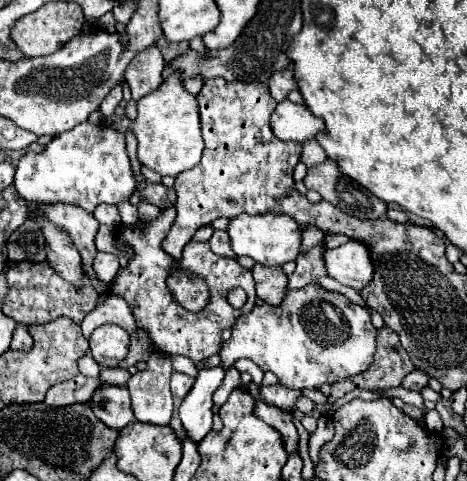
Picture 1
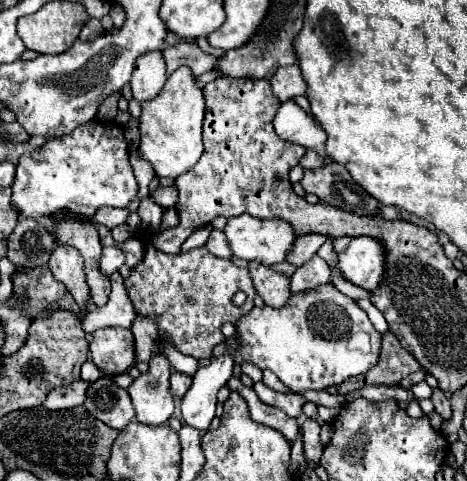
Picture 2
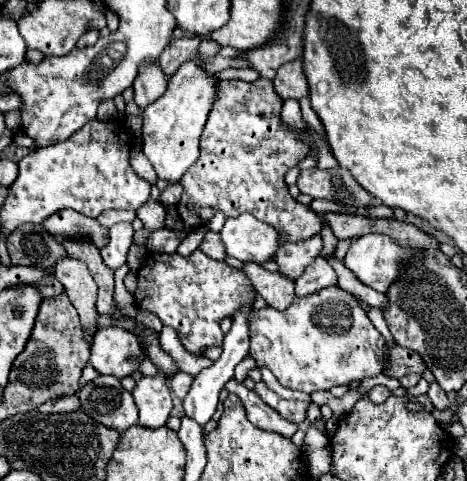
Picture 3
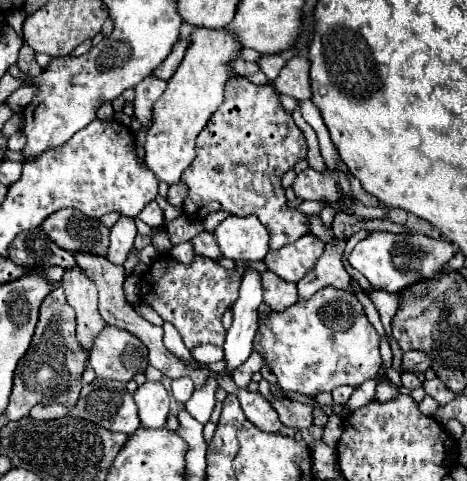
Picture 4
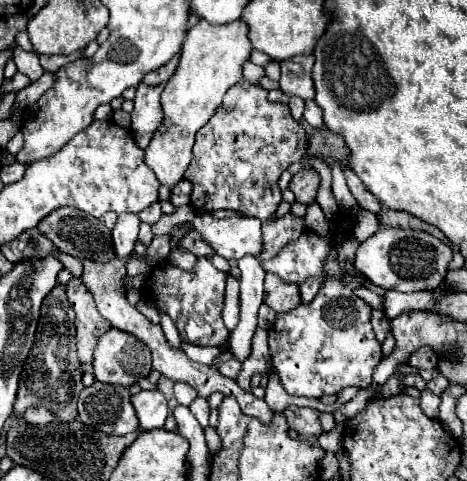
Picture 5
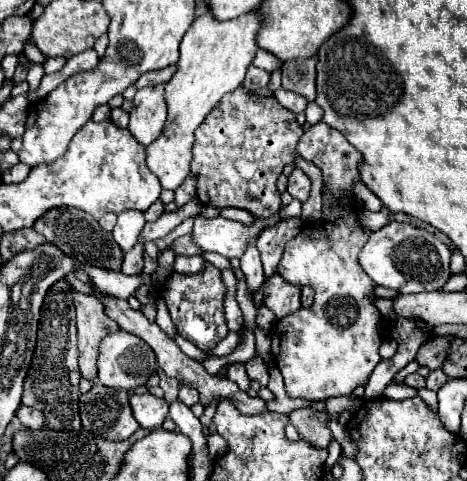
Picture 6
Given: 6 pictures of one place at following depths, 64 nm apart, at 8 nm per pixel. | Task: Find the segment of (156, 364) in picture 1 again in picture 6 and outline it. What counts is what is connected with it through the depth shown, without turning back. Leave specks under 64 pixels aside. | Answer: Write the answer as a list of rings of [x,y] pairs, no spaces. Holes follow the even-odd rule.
[[[130,394],[130,406],[138,424],[146,430],[160,428],[168,416],[166,400],[154,394]]]

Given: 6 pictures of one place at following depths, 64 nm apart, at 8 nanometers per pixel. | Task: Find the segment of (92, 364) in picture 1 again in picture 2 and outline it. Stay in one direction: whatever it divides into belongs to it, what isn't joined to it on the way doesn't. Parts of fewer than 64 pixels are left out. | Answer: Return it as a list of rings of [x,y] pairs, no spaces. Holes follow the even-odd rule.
[[[88,358],[84,364],[82,364],[82,378],[88,380],[88,382],[94,382],[96,378],[100,378],[102,372],[98,370],[98,366]]]

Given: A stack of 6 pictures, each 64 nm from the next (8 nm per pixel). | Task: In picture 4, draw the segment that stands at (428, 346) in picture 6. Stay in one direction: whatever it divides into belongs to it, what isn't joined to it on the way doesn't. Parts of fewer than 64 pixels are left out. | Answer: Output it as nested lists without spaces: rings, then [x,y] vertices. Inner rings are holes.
[[[404,352],[402,356],[402,370],[404,372],[426,372],[430,368],[430,360],[428,356],[424,356],[424,352]]]

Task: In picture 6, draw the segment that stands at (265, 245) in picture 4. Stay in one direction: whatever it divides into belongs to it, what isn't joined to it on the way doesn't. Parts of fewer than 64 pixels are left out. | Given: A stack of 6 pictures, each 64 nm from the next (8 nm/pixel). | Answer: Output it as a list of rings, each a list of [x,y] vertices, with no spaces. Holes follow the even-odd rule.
[[[279,211],[269,218],[256,218],[254,224],[240,224],[234,220],[226,220],[222,216],[216,218],[196,218],[194,240],[206,252],[218,252],[226,258],[240,258],[248,246],[254,246],[258,234],[266,226],[280,221]]]

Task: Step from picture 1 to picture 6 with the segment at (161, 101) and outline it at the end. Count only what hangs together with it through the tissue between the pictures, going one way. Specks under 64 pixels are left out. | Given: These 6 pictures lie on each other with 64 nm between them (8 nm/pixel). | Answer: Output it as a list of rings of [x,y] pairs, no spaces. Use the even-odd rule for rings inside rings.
[[[248,12],[234,20],[212,20],[212,16],[202,14],[184,34],[180,44],[178,70],[166,84],[164,100],[168,106],[168,120],[162,134],[146,148],[146,166],[158,176],[162,188],[176,190],[184,178],[190,174],[194,130],[206,120],[220,98],[236,90],[246,76],[246,68],[252,64],[256,48],[256,32],[260,28],[260,16]]]

